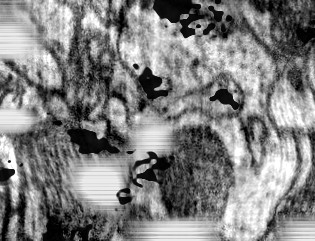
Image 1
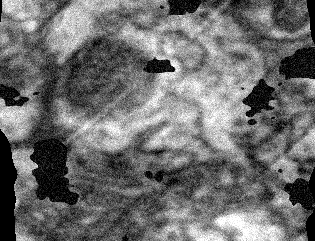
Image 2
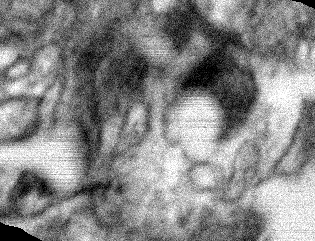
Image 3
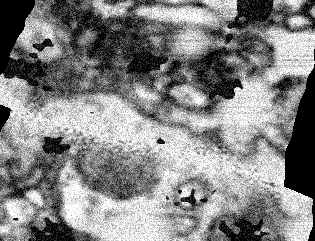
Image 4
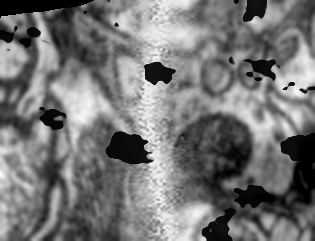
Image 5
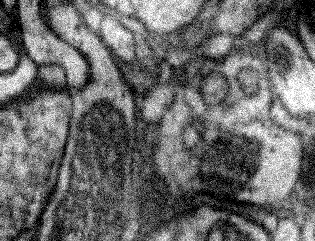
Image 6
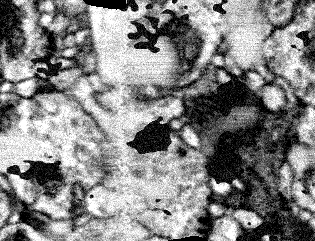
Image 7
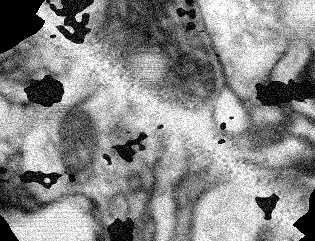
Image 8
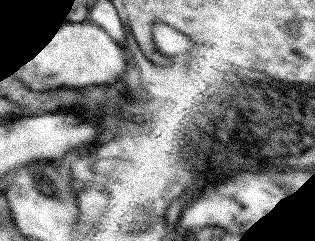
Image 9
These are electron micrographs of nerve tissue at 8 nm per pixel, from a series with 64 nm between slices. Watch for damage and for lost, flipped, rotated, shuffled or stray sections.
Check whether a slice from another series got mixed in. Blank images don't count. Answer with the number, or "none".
7

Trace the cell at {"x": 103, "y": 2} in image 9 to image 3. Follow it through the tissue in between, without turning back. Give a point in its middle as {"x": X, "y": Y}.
{"x": 109, "y": 137}

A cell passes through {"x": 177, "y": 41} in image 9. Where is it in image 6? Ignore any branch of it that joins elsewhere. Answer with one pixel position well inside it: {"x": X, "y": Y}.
{"x": 44, "y": 47}

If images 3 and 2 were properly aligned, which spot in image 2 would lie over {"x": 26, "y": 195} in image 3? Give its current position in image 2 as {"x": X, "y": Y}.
{"x": 276, "y": 208}

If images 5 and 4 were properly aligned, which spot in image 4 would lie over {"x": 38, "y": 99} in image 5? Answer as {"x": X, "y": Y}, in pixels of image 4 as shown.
{"x": 206, "y": 1}

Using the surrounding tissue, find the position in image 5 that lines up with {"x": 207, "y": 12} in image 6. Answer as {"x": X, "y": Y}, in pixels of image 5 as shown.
{"x": 213, "y": 1}

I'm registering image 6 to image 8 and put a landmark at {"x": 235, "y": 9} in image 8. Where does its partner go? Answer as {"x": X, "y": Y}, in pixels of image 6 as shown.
{"x": 24, "y": 170}

